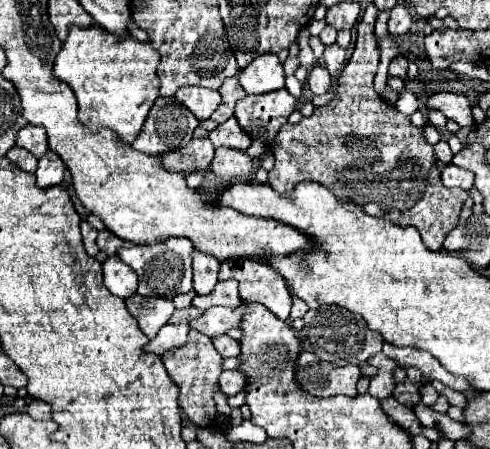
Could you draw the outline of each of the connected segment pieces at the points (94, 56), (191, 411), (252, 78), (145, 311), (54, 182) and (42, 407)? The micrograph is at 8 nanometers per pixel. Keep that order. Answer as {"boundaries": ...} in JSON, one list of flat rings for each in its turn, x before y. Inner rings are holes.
{"boundaries":[[[71,26,55,58,53,76,67,82,75,92,79,120,85,128,109,128,131,144,139,136,153,100,159,96,157,64,159,52,151,44,137,42,133,36,117,38,99,26]],[[189,330,189,338,185,346,171,350,161,356,171,380,179,386,179,406,187,414,187,418,199,428,219,428,223,422,219,420,215,394,219,392,219,376,223,358,213,346,213,340,197,330]],[[263,54,237,74,247,94,267,94,285,88,283,62,275,54]],[[131,296,125,300,129,314,139,322,139,328,145,336,155,338,159,328,169,322,173,314,173,302,167,298,147,298,147,296]],[[47,152,43,158,39,158,39,168,35,172,37,176,37,186,39,188,51,188,51,186,59,186,63,182,63,172,65,172,65,164,63,160,55,154,55,152]],[[33,400,27,406,27,414,31,414,31,418,35,420,51,420,51,406,43,400]]]}

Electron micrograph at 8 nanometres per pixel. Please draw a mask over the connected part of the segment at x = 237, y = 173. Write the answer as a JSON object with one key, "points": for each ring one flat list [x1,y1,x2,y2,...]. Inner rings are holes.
{"points":[[217,148,215,158,211,162,211,170,221,182,229,182,229,184,237,180,245,182,253,178,251,158,245,152,233,148]]}

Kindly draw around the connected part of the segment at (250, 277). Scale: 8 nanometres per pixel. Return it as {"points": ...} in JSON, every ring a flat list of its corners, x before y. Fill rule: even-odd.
{"points":[[233,258,221,262,219,280,237,280,239,296,245,302,267,306,279,320,287,320,291,312,291,296,285,280,265,262,251,258]]}

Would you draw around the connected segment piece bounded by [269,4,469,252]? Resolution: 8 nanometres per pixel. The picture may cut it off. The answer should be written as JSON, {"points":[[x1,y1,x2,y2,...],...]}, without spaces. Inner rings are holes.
{"points":[[369,4,357,28,359,36,355,42,355,50,343,72,335,80,335,98,325,106,317,106,315,112,309,118,303,118,299,124,283,124,283,128,279,130,271,146,275,156,275,168,273,172,269,172,269,186,279,194,289,196,295,190,295,184,299,184,301,180,319,182,341,200,361,206,363,212,367,212,369,216,383,216,397,226,415,226,423,238,423,244,429,250,437,252,443,248,447,232,455,228,461,206,469,198,469,194,467,190,445,188,441,184,437,158,433,146,427,144,423,138,423,128,413,126,409,116,397,112,395,106,387,104,373,90,373,78,379,64,379,48,373,36,377,14,379,10,375,8,375,4]]}

